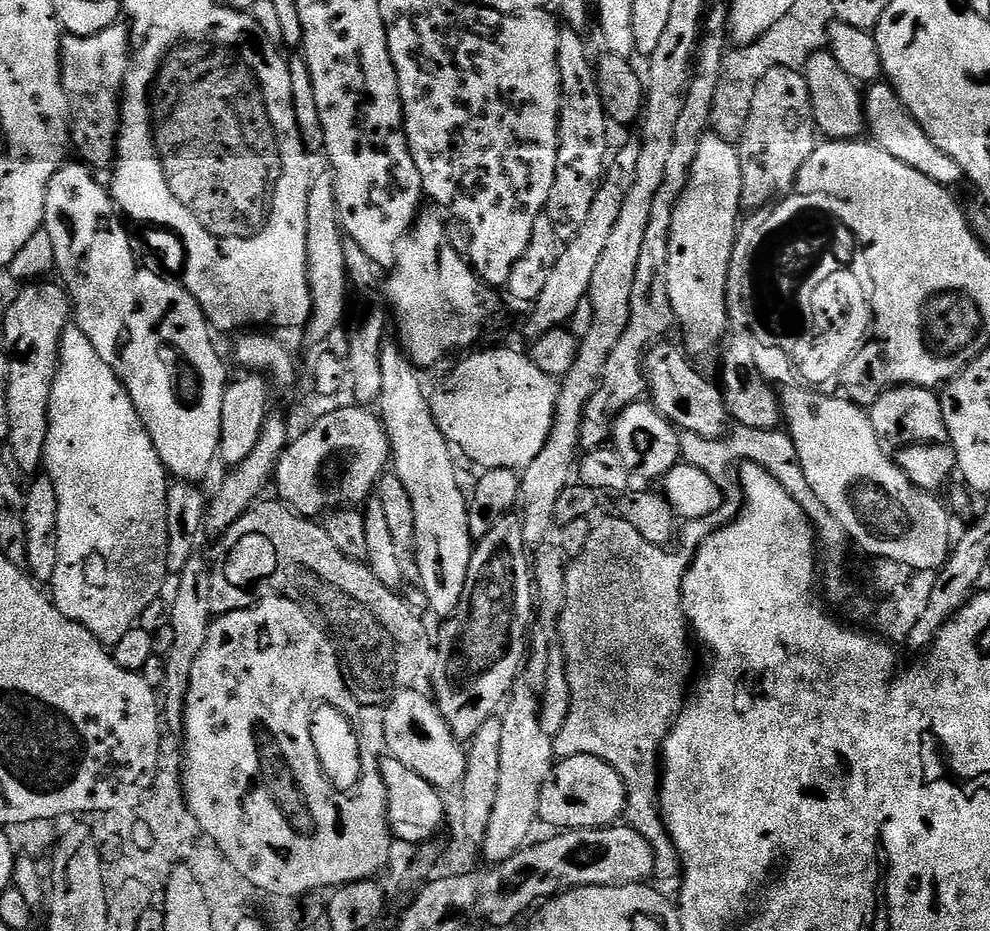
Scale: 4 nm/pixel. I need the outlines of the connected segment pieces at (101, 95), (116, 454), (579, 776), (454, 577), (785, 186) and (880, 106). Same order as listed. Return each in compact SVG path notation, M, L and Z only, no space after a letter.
M117 22L93 36L65 35L60 42L60 77L68 95L70 109L70 140L80 151L79 159L89 169L113 167L116 159L116 139L120 137L120 105L124 99L124 79L130 63L130 28Z
M75 326L65 328L64 336L60 339L60 365L56 368L50 394L43 467L58 490L58 570L54 570L54 578L50 581L50 599L67 620L78 622L86 630L90 630L90 634L94 634L94 638L98 638L101 644L111 646L118 642L118 638L122 638L122 634L137 627L142 610L146 610L150 602L161 599L160 591L164 588L164 579L169 579L166 504L170 473L158 458L158 450L154 450L154 442L150 442L150 434L144 429L138 410L134 410L134 402L128 397L124 383L117 378L114 370L110 370L110 366L106 366L106 362L102 362L102 358L98 358L98 350L94 350L90 338L86 338L86 334L82 334L82 330Z
M565 756L559 762L553 763L552 773L540 791L539 819L544 820L552 830L571 830L574 828L606 828L617 823L616 820L626 812L626 789L624 779L618 775L606 762L596 756Z
M386 336L383 340L381 371L382 391L376 406L388 435L392 470L406 487L406 492L414 507L415 538L412 548L414 553L416 552L416 564L421 584L419 587L427 599L429 611L433 611L440 618L451 619L461 602L474 547L472 535L469 534L468 498L465 492L463 494L458 482L451 445L448 444L433 420L431 401L426 392L421 389L422 386L416 374L417 369L395 337Z
M785 66L769 69L768 73L758 82L756 92L753 93L749 120L745 124L743 136L738 141L738 151L742 162L741 205L748 210L768 208L785 194L791 193L793 191L792 183L797 183L802 166L806 162L806 158L810 158L810 154L814 154L817 143L818 129L812 117L810 90L806 86L803 71Z
M877 82L863 93L864 122L869 137L880 148L886 150L886 154L894 154L898 162L906 162L906 166L914 166L918 174L926 174L934 182L945 186L953 186L959 180L965 179L964 172L922 130L922 126L906 110L906 106L896 97L892 85L887 82Z

